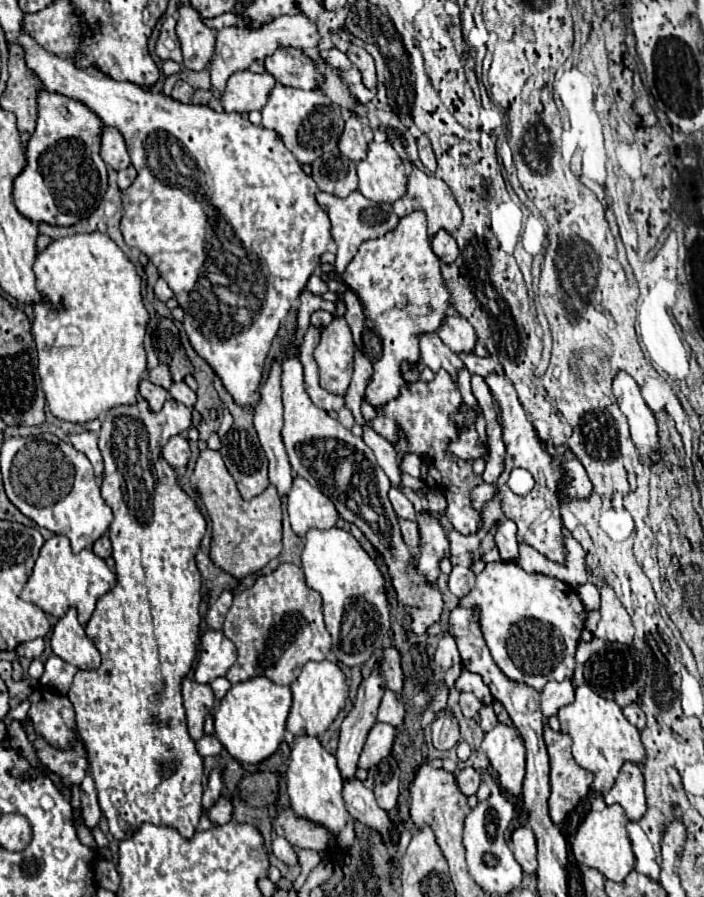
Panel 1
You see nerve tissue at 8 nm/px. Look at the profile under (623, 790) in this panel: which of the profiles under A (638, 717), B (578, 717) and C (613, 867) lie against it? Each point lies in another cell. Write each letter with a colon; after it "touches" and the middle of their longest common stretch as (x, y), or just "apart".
A: apart
B: touches (618, 774)
C: touches (621, 808)

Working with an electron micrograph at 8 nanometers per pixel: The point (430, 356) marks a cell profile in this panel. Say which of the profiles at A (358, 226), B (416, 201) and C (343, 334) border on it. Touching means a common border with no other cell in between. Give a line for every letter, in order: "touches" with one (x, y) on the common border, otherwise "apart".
A: apart
B: apart
C: apart

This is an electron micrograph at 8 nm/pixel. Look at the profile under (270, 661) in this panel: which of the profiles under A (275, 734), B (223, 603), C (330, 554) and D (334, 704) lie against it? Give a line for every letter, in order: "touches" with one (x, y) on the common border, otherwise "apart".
A: touches (262, 677)
B: touches (227, 612)
C: touches (322, 606)
D: touches (305, 663)

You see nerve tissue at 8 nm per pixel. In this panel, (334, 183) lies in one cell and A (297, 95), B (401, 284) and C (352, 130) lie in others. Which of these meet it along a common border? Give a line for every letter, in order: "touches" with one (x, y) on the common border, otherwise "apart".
A: touches (324, 155)
B: apart
C: touches (346, 156)

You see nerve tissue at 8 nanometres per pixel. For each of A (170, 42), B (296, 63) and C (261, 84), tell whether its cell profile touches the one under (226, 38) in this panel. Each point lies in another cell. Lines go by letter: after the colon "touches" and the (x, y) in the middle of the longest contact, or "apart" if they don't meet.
A: apart
B: touches (284, 46)
C: touches (230, 76)

